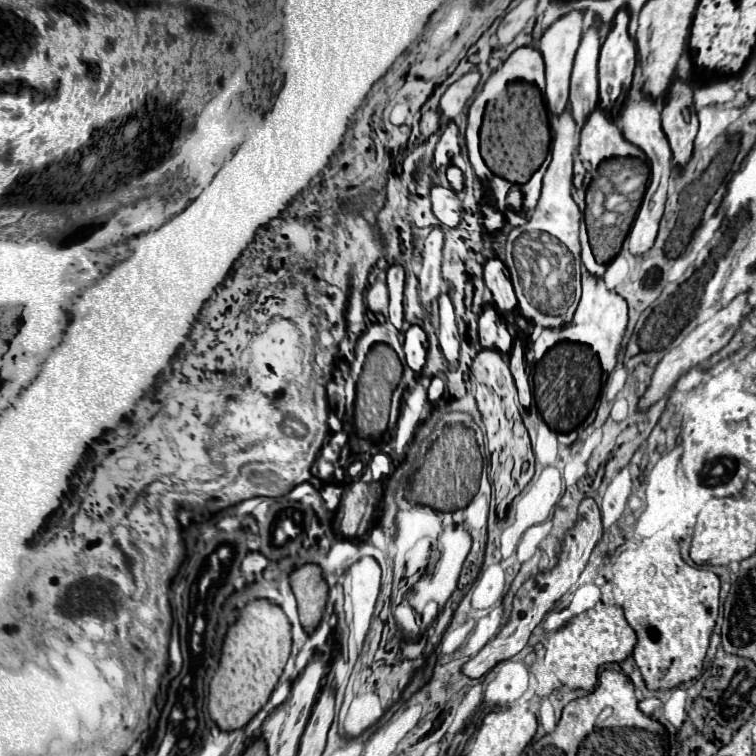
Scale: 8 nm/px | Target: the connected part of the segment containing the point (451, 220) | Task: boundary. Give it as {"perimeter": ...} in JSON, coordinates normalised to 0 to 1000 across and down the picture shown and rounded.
{"perimeter":[[[573,245],[570,247],[570,269],[573,282],[583,292],[583,298],[604,300],[610,292],[610,266],[607,258],[597,247]]]}

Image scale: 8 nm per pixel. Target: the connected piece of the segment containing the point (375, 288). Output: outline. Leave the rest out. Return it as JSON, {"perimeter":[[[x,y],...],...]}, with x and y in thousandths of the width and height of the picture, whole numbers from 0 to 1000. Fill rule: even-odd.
{"perimeter":[[[499,370],[484,386],[484,402],[495,414],[504,414],[509,419],[513,414],[515,389],[511,373]]]}

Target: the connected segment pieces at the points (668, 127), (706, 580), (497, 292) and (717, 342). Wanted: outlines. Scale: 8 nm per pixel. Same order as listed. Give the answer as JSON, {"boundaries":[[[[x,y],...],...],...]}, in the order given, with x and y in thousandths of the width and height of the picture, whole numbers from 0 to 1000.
{"boundaries":[[[[898,104],[890,107],[874,149],[874,171],[885,187],[890,216],[896,221],[909,218],[917,202],[917,184],[922,179],[922,157],[906,160],[903,147],[914,147],[914,115]]],[[[843,713],[819,724],[819,734],[808,750],[811,787],[824,803],[832,827],[843,837],[843,856],[837,872],[848,885],[856,911],[890,911],[927,896],[930,872],[938,856],[938,843],[951,812],[952,766],[943,755],[914,750],[901,739],[898,718],[893,713]]],[[[652,340],[642,348],[642,377],[652,388],[655,403],[668,417],[679,417],[679,411],[684,411],[684,393],[681,393],[679,377],[676,377],[671,353],[657,340]]],[[[978,388],[964,403],[959,403],[956,409],[951,409],[940,422],[935,422],[935,425],[927,427],[927,430],[922,430],[922,433],[901,451],[901,456],[896,456],[893,462],[888,462],[888,464],[874,475],[874,480],[869,483],[869,488],[866,488],[866,493],[864,493],[864,504],[861,504],[858,515],[853,517],[853,522],[851,522],[848,530],[845,530],[845,541],[853,544],[858,536],[864,536],[866,530],[872,530],[872,528],[896,507],[896,501],[898,501],[906,491],[911,491],[914,485],[922,485],[925,480],[930,480],[933,475],[938,475],[943,467],[948,467],[951,462],[956,462],[956,459],[967,451],[967,446],[972,443],[972,438],[978,435],[980,422],[985,419],[985,414],[988,414],[988,388]]]]}

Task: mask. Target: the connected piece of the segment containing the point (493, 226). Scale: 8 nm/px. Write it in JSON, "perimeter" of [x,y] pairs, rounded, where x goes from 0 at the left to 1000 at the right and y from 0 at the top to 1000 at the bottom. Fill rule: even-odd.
{"perimeter":[[[639,266],[639,284],[642,284],[642,303],[644,308],[655,308],[660,303],[665,303],[668,298],[668,287],[665,282],[660,282],[652,271],[647,271],[644,266]]]}

